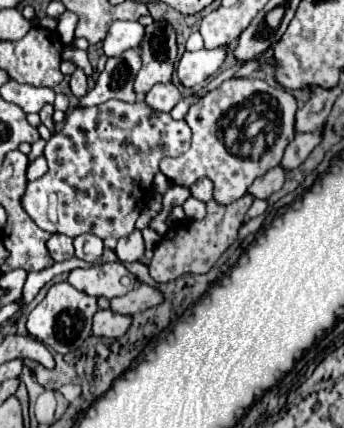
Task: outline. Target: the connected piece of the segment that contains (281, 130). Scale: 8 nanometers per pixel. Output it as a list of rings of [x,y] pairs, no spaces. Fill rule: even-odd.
[[[226,80],[188,110],[192,146],[178,158],[164,158],[160,170],[172,184],[182,186],[192,186],[198,178],[208,176],[214,182],[214,200],[230,204],[244,196],[258,176],[280,164],[290,138],[296,134],[294,116],[296,98],[286,90],[268,86],[264,80]]]

